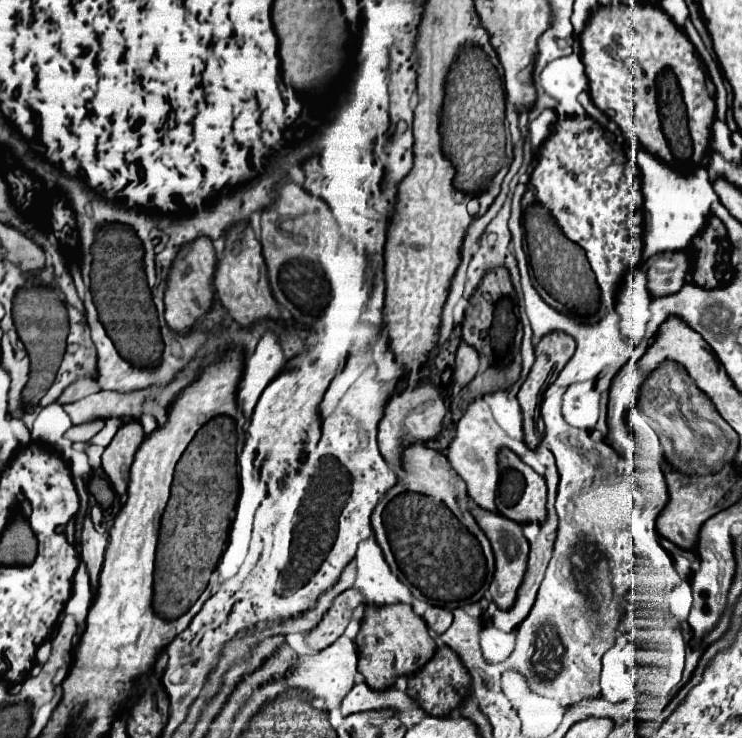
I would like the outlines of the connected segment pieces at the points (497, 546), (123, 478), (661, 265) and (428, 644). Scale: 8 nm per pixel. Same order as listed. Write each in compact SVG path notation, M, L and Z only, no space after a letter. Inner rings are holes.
M469 507L475 521L479 523L479 527L483 529L483 533L489 537L491 541L491 547L493 547L493 553L495 553L495 577L493 577L493 585L489 587L489 593L493 597L493 601L497 603L497 607L501 611L509 611L517 599L517 589L523 581L523 575L527 571L527 557L529 557L529 541L525 539L521 527L501 515L495 515L495 513L489 513L489 511L483 511L483 509L477 509L477 507Z
M131 421L123 427L119 427L117 435L113 437L111 445L103 453L103 471L109 477L113 489L119 495L127 493L129 485L129 469L133 463L133 457L143 443L143 427L139 421Z
M665 251L647 263L647 289L655 297L665 297L681 291L681 287L689 281L689 271L693 271L693 257L685 251Z
M399 603L397 607L375 607L365 609L365 619L357 635L359 649L359 673L371 689L383 691L395 685L397 677L409 677L417 673L435 653L437 645L429 637L429 629L421 617L413 613L409 605Z

